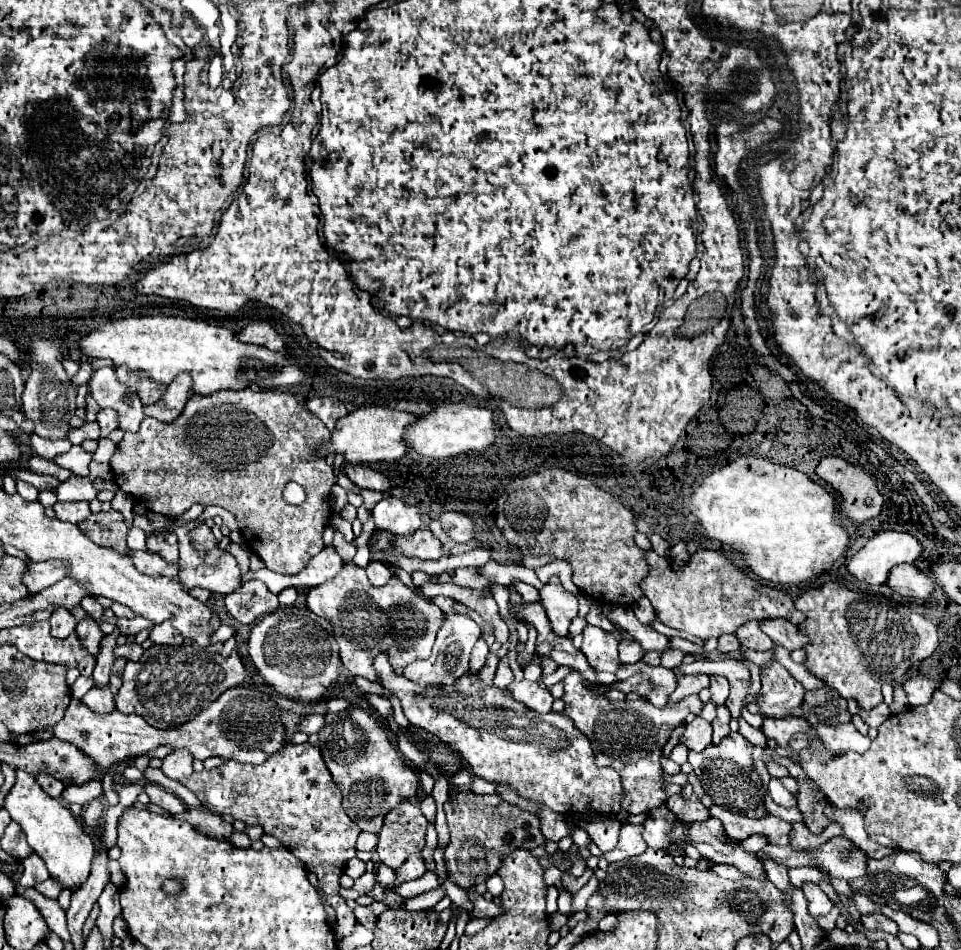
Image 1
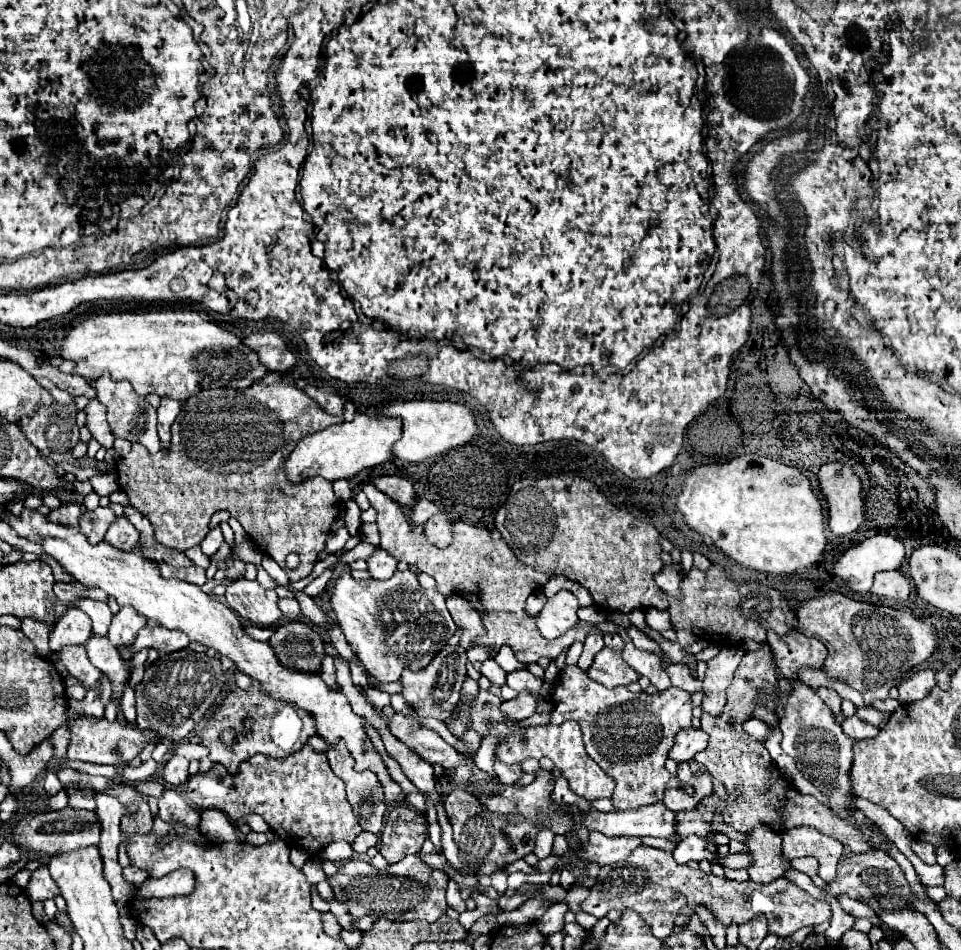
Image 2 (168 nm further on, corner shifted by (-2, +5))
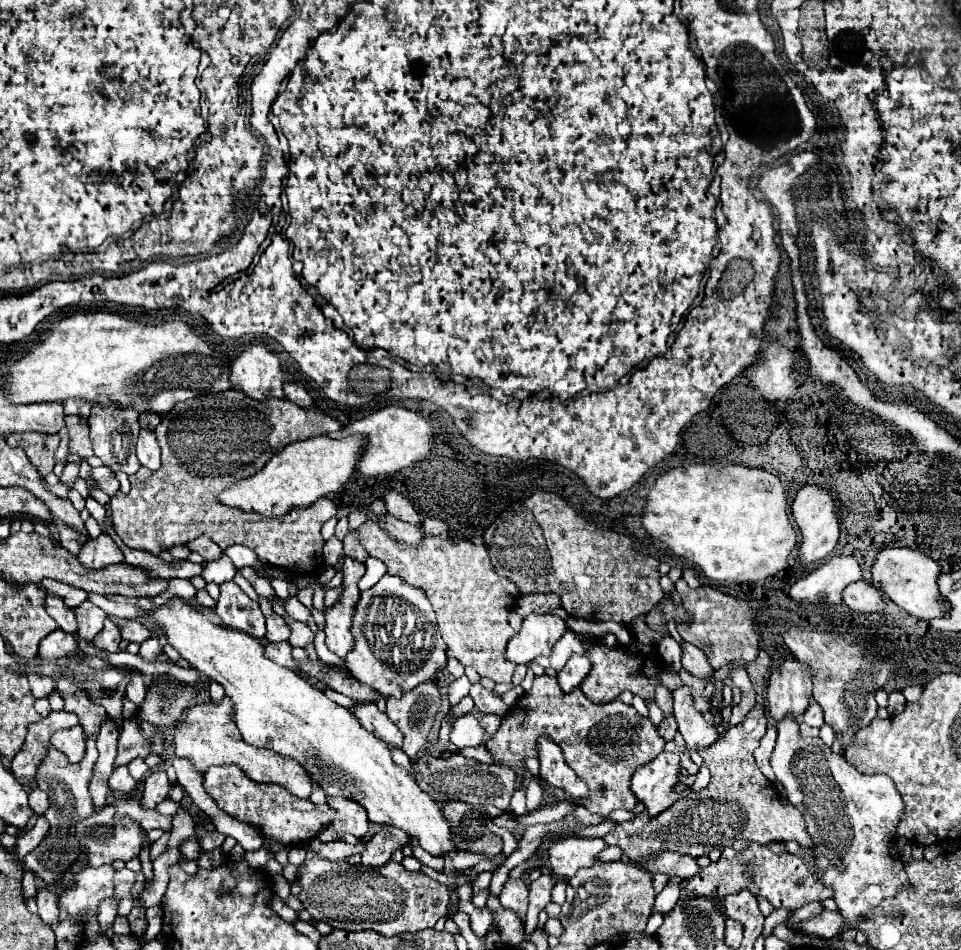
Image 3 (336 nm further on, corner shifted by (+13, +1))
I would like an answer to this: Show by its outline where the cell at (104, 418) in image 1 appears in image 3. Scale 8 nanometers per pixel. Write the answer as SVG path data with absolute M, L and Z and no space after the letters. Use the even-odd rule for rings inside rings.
M66 416L66 428L68 428L68 448L70 454L78 454L80 458L92 456L92 442L88 438L88 426L84 426L78 418Z

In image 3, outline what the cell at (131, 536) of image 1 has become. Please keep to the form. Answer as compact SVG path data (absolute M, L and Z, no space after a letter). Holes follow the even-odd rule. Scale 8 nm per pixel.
M100 534L96 540L90 540L78 554L78 562L82 562L84 570L98 570L110 564L124 562L124 554L114 544L114 540L106 534Z

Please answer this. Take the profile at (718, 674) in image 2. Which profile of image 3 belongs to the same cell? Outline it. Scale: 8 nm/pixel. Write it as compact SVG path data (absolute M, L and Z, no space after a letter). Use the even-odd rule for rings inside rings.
M682 686L674 690L672 696L674 696L674 718L678 722L678 732L682 734L686 746L690 750L712 746L712 742L716 742L716 738L720 736L716 728L708 720L704 720L702 714L694 708L690 688Z

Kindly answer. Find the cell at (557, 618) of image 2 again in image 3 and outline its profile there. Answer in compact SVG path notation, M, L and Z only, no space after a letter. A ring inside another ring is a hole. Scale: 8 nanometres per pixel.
M530 614L524 618L522 630L508 642L506 660L514 664L528 664L538 656L550 656L554 644L566 630L564 620L554 614Z

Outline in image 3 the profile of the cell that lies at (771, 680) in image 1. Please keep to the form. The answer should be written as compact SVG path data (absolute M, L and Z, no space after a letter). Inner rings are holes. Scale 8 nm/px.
M784 718L782 722L778 722L778 740L770 756L770 766L786 788L790 804L796 806L804 816L806 830L814 842L813 856L823 854L833 864L827 871L820 873L819 878L826 886L833 887L834 900L848 926L864 918L866 912L878 906L884 898L894 896L900 886L908 884L904 866L896 850L896 828L904 814L904 800L900 798L900 792L888 776L860 774L846 762L842 754L834 754L830 748L826 748L820 738L802 738L798 732L798 722L794 718Z

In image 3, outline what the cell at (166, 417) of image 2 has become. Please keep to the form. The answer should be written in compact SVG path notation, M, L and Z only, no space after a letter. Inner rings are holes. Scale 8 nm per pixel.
M140 430L138 444L136 444L136 456L138 462L150 470L160 468L160 446L156 442L156 434L148 430Z

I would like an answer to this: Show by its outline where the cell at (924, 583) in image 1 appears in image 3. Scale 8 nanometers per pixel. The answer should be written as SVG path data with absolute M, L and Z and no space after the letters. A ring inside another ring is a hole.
M858 580L844 590L842 602L850 610L862 612L862 614L872 614L872 612L882 612L884 610L884 600L882 600L880 590L876 590L874 586L870 586L864 580Z

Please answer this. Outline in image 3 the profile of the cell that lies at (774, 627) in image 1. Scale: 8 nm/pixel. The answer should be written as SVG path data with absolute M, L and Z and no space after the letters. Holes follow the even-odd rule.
M796 658L784 660L768 680L768 712L780 722L790 714L798 718L804 714L812 698L812 674L808 666L802 666Z

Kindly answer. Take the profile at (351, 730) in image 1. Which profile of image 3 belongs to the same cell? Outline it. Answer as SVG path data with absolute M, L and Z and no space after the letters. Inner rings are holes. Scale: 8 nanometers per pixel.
M328 798L328 806L336 812L334 822L340 824L344 832L354 834L356 838L366 836L370 828L370 820L358 802L352 802L346 798Z

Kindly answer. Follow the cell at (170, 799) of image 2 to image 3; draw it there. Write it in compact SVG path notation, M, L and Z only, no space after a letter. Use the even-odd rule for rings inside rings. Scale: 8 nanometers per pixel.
M190 838L190 840L186 840L186 842L182 844L180 852L182 852L182 856L184 856L186 860L198 860L198 858L200 858L200 844L198 844L194 838Z

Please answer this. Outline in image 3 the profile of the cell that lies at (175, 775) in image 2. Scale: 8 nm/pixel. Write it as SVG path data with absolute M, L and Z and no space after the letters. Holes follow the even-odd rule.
M154 770L144 780L144 796L142 796L142 808L154 810L160 802L166 800L172 784L166 778L164 770Z

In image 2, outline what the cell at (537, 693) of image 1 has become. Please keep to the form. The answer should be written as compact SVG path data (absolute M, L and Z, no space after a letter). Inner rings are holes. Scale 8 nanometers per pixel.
M523 690L523 692L519 692L517 698L505 700L501 704L501 708L503 708L505 714L511 714L511 718L523 720L523 718L529 718L537 712L537 702L539 702L537 694L533 694L531 690Z

